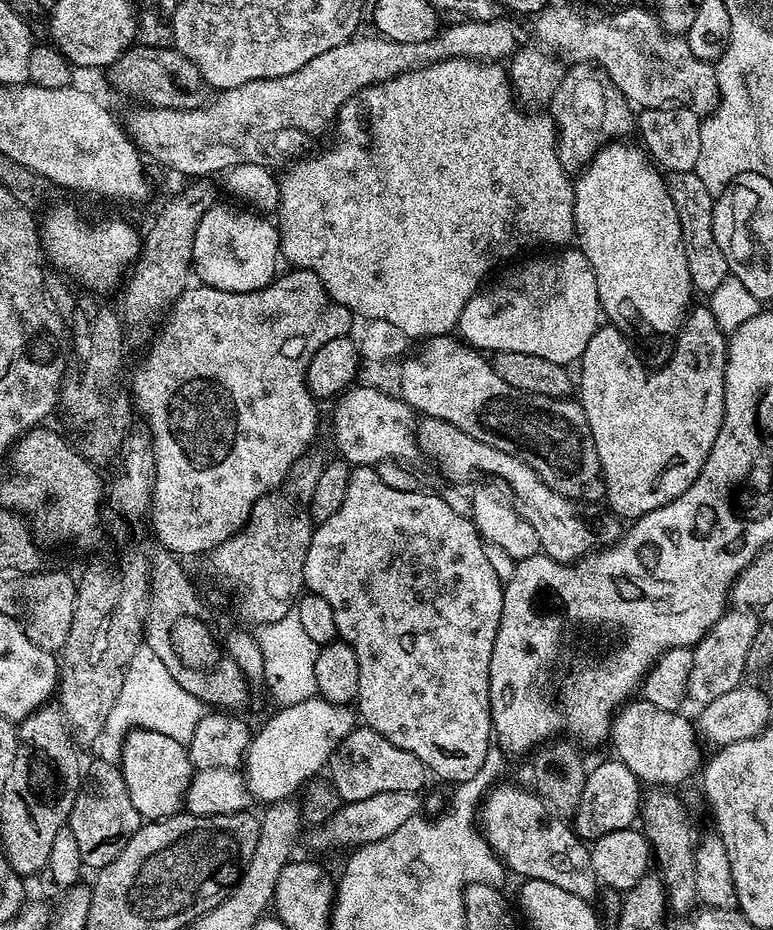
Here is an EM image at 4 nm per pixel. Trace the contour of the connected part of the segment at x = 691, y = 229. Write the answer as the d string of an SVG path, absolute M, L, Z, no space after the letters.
M696 171L670 172L666 179L674 210L678 210L678 226L682 226L682 246L686 250L686 266L690 266L690 282L697 293L711 294L730 274L726 258L714 238L714 193L706 190Z

